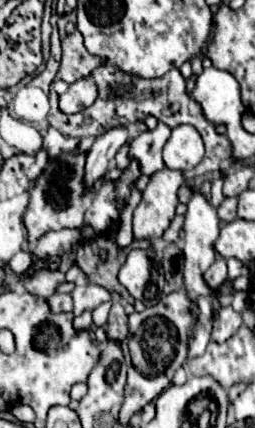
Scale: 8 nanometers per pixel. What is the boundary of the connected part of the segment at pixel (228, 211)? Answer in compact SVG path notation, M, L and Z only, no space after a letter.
M227 197L221 207L219 207L219 219L223 223L229 223L229 221L235 221L237 219L237 197Z

